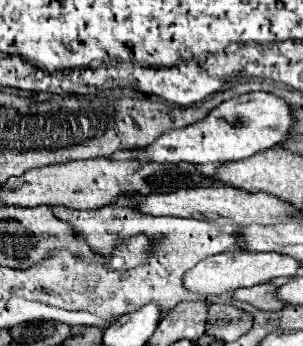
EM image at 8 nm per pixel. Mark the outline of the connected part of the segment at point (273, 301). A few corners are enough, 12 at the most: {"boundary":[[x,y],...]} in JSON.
{"boundary":[[274,282],[236,290],[234,298],[262,310],[284,308]]}

